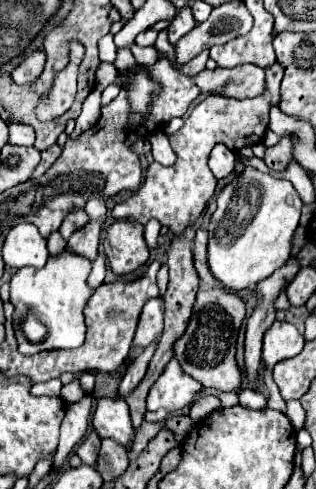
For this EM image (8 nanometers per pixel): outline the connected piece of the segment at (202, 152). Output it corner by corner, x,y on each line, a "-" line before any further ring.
274,63
264,71
266,71
264,95
252,99
234,99
222,93
210,93
202,103
198,103
192,109
190,117
184,121
184,125
176,133
168,135
170,145
176,153
176,163
172,167
148,165
146,179
140,185
140,189
134,191
130,199
116,203
112,209
112,217
134,219
142,225
146,225
150,219
158,219
160,225
166,225
176,235
178,231
184,231
188,223
196,223
206,203
214,195
218,183
218,179
208,169
208,155
212,147
216,143
224,143
224,145
238,145
238,149
242,149
244,145
256,145
264,139
268,127
268,113
280,101
280,81
284,73
280,63

